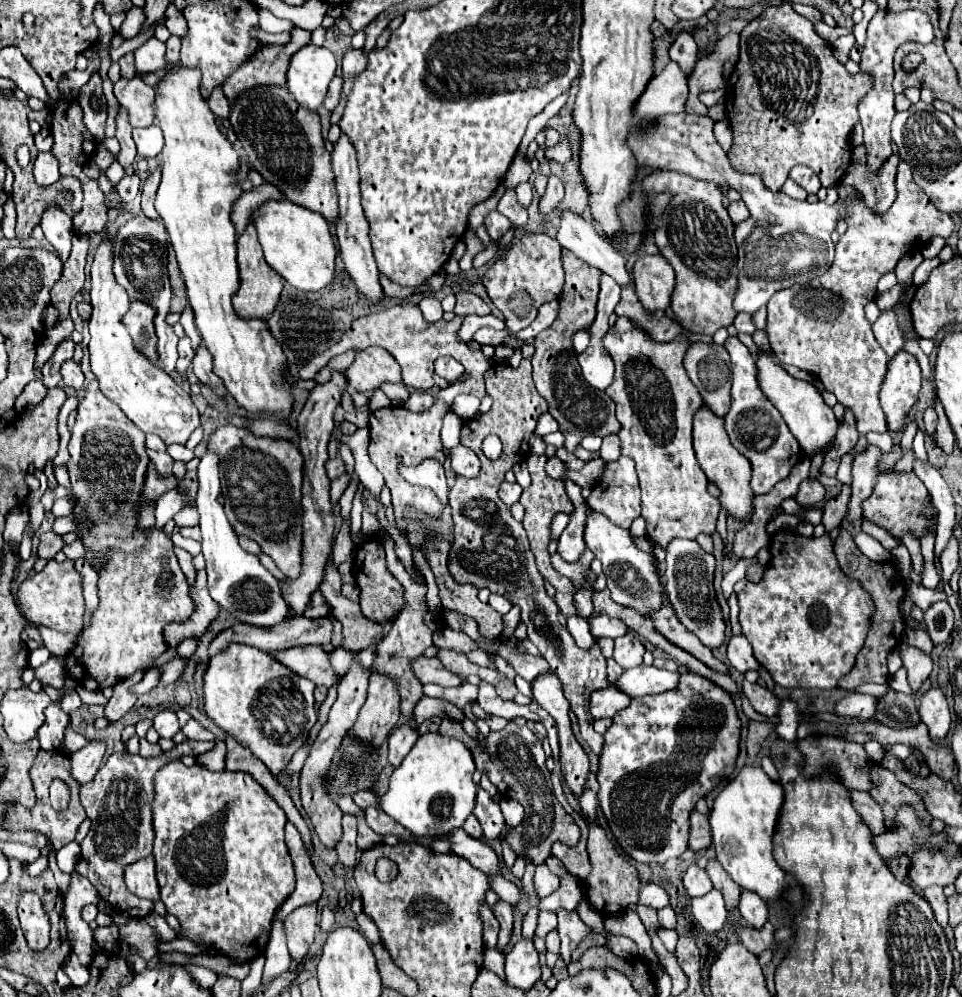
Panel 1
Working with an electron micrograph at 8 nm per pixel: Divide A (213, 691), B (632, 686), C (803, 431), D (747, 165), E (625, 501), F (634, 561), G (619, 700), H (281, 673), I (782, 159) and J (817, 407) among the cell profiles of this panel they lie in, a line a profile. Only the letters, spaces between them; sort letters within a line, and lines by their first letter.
A H
B
C J
D I
E
F
G

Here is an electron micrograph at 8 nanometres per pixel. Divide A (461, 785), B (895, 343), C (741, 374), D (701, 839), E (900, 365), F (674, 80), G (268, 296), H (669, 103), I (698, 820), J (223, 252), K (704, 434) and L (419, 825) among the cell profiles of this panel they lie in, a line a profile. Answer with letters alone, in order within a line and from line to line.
A L
B
C
D I
E
F H
G
J
K

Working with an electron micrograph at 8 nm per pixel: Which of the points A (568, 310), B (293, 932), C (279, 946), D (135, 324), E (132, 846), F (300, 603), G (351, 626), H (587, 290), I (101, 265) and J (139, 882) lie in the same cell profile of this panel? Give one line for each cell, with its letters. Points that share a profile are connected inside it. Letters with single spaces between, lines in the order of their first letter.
A H
B
C
D
E
F
G
I
J

